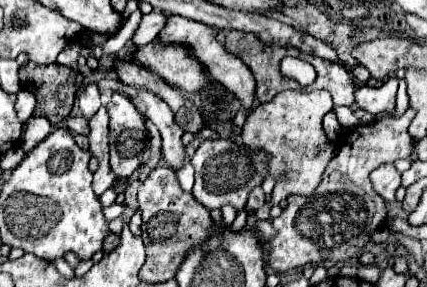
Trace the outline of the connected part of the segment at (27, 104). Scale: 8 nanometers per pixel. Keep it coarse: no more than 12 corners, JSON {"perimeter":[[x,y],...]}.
{"perimeter":[[22,89],[16,113],[22,123],[32,117],[36,107],[34,93]]}

